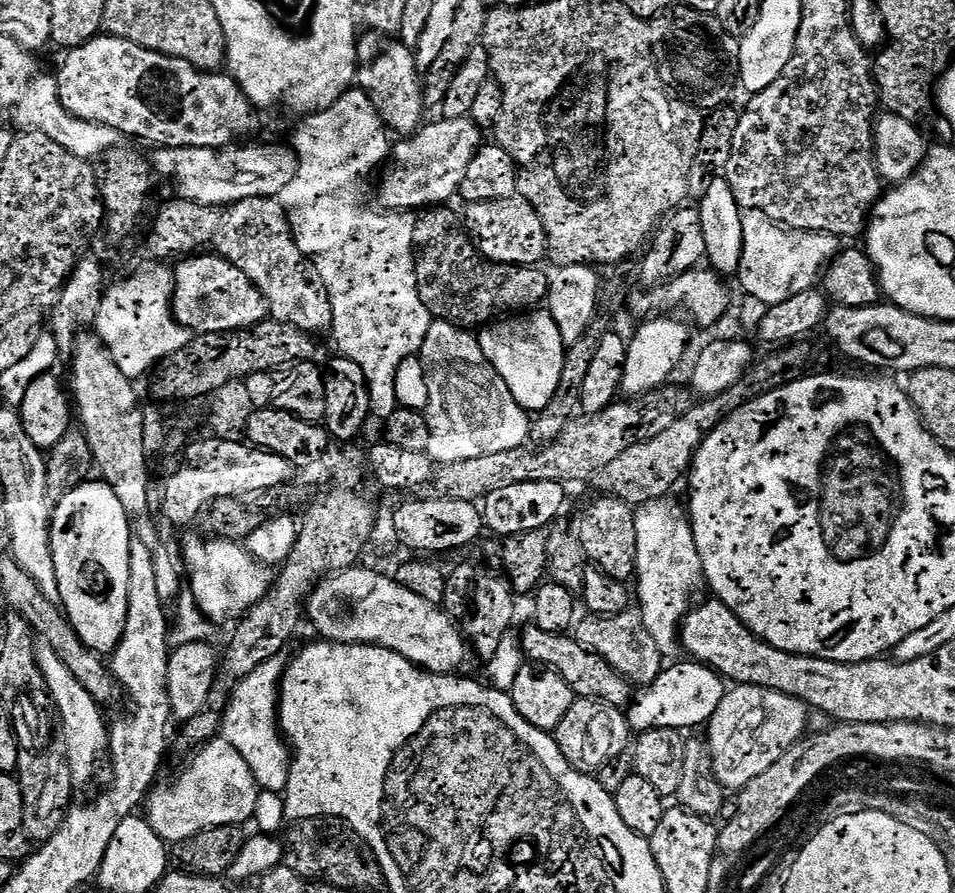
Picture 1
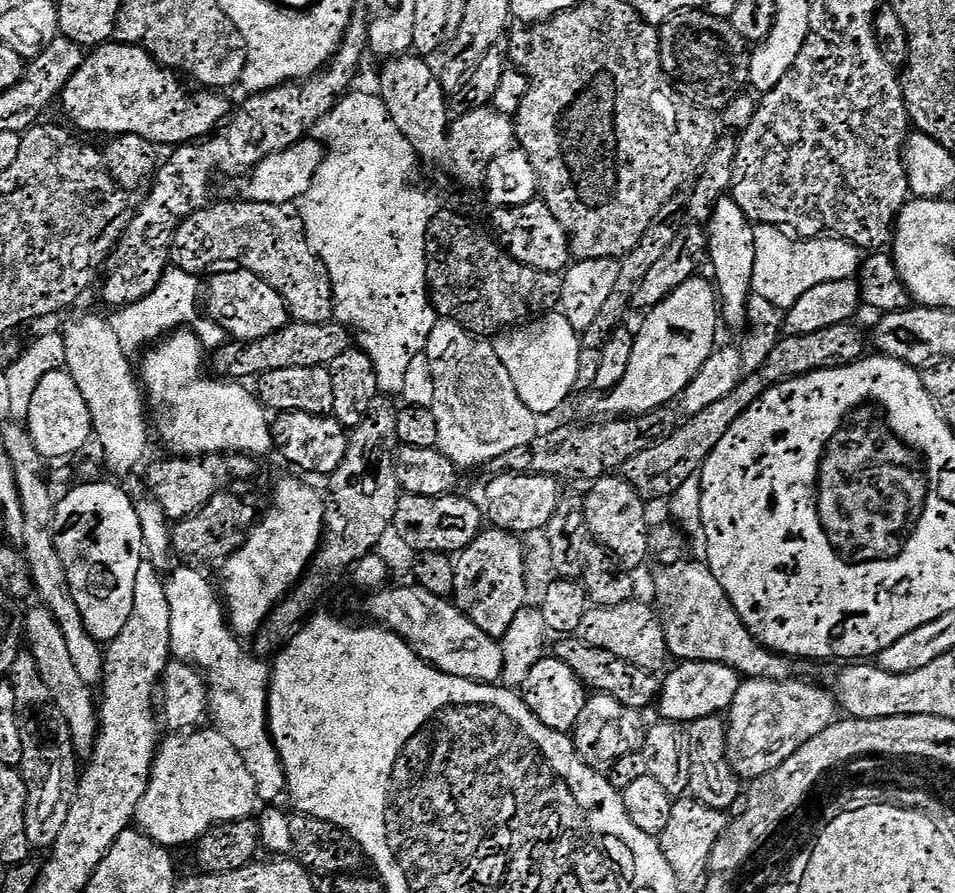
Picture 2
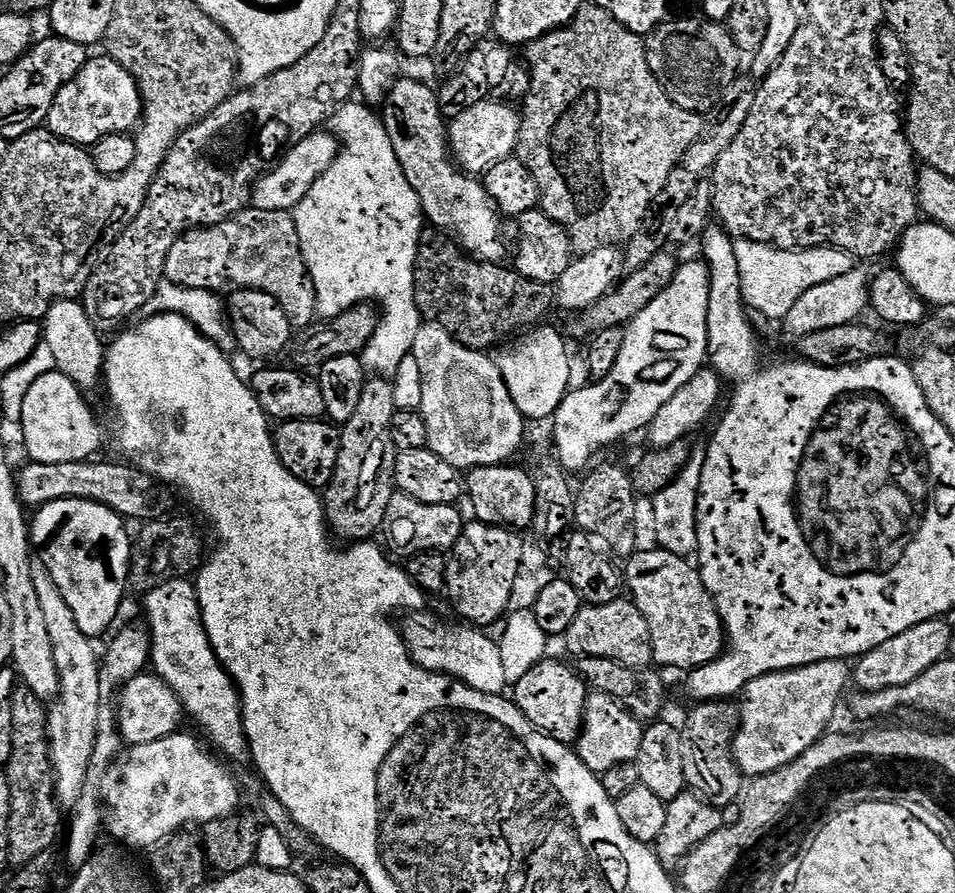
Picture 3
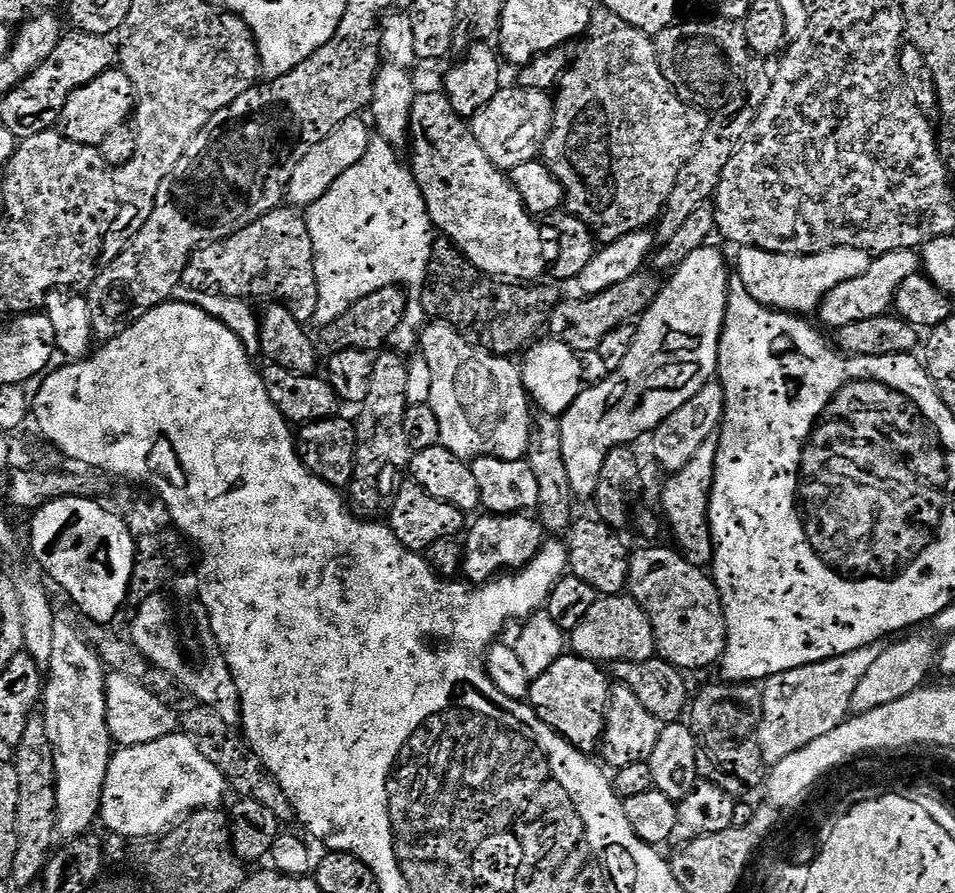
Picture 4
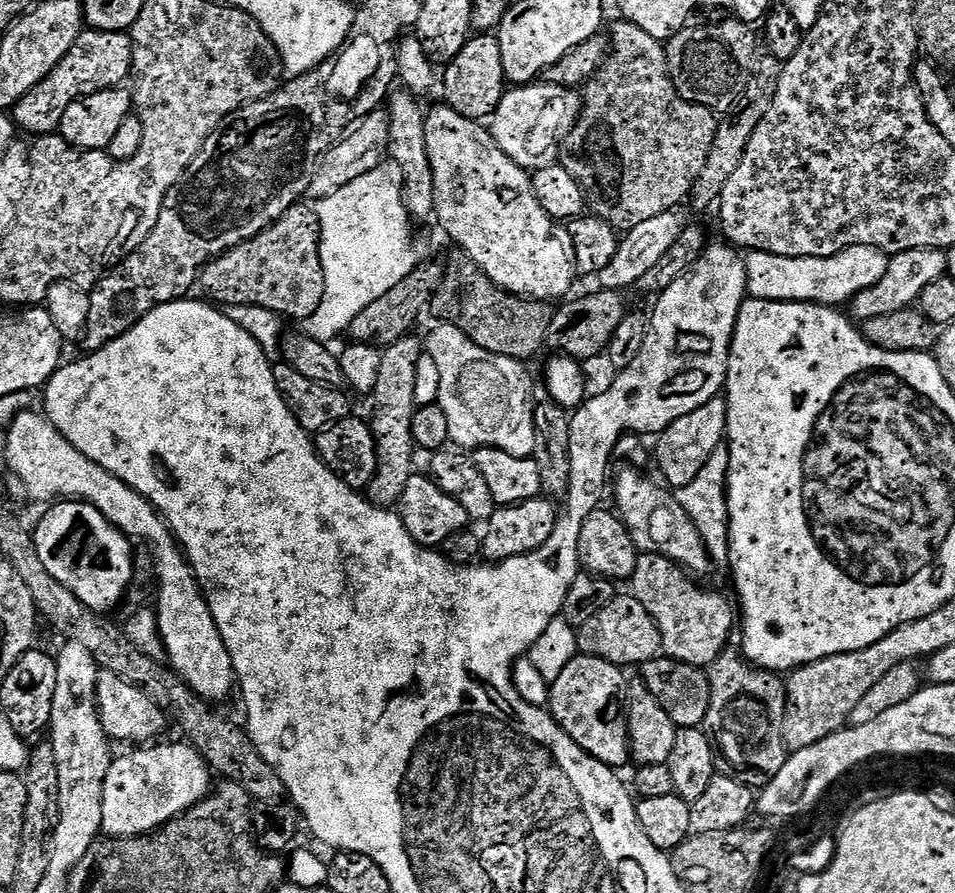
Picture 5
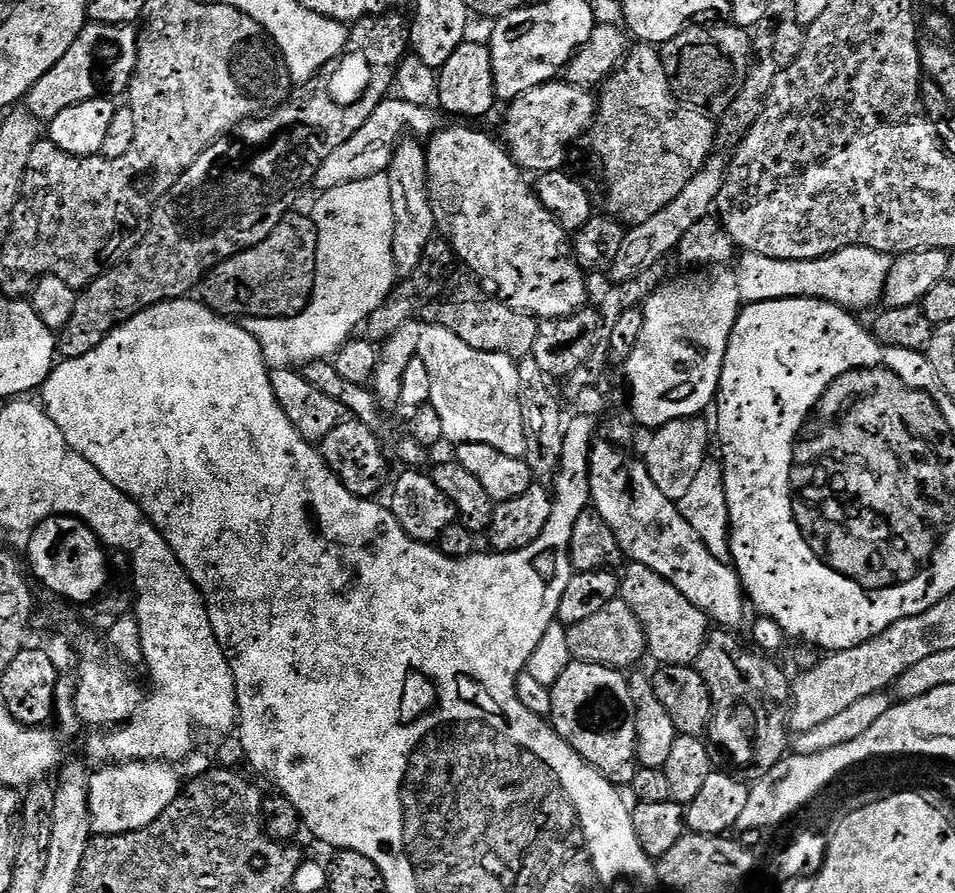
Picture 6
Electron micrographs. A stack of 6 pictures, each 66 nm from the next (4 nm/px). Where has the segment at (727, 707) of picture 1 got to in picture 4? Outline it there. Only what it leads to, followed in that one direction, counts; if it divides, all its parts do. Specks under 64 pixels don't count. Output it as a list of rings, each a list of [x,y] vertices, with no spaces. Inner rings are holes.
[[[879,643],[870,644],[832,660],[774,674],[763,681],[762,712],[754,737],[763,763],[768,766],[777,764],[846,720],[852,712],[854,689],[858,687],[858,682],[862,682],[866,670],[870,670],[870,666],[877,661],[881,649]]]

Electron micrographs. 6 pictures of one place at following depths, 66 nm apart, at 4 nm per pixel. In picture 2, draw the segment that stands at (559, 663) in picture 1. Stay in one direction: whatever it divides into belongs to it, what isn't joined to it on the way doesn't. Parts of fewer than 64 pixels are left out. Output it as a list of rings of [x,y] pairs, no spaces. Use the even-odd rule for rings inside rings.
[[[560,638],[555,641],[555,659],[561,660],[580,679],[585,689],[602,696],[613,696],[622,706],[645,710],[657,703],[660,695],[661,681],[657,673],[646,672],[633,664],[627,664],[622,658],[610,654],[610,650],[598,650],[594,646],[586,646],[575,638]]]

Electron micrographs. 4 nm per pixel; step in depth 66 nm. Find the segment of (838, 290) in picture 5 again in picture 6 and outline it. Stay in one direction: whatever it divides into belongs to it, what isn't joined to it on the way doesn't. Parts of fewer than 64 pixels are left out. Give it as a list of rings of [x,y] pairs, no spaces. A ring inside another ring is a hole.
[[[843,248],[821,260],[775,260],[753,252],[744,252],[739,260],[736,277],[740,299],[744,304],[811,298],[828,300],[849,310],[879,305],[893,266],[893,261],[885,253],[869,248]]]

